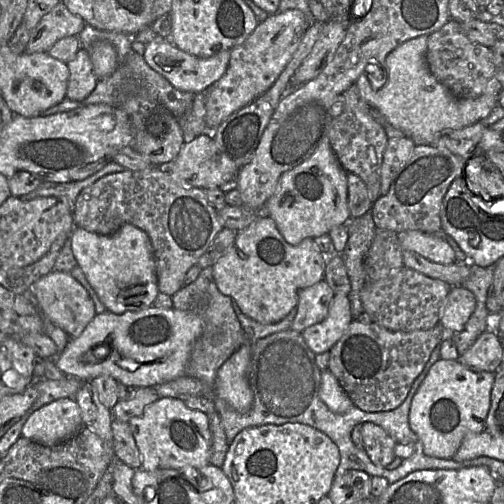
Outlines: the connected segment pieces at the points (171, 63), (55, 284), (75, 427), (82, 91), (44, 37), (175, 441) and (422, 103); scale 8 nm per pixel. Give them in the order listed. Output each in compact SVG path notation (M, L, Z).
M157 36L146 45L143 56L147 64L165 77L175 88L185 92L199 93L206 91L224 75L229 64L231 50L224 50L211 57L202 58L179 49L169 39Z
M51 271L32 285L30 295L42 315L71 338L79 336L97 314L87 290L73 278L70 272Z
M74 399L55 400L34 411L22 428L22 436L45 446L69 440L85 427Z
M80 47L75 58L66 64L69 69L66 97L83 101L95 89L98 81L87 49Z
M60 1L31 31L25 52L48 52L56 41L66 36L77 36L84 26L83 19L71 13Z
M173 397L159 398L141 416L131 418L128 423L142 459L139 469L179 470L184 466L200 469L210 464L212 433L209 418L202 411L187 407L183 400Z
M419 36L388 54L378 73L368 75L372 65L358 77L355 85L370 108L378 109L387 121L405 133L416 145L433 144L444 130L457 130L488 117L499 104L499 94L462 99L452 95L430 72L426 63L427 36Z

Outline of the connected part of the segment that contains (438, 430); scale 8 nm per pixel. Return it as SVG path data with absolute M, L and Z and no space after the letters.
M439 359L415 393L409 413L411 430L417 435L423 453L452 459L468 434L485 430L495 372L476 372L460 360Z

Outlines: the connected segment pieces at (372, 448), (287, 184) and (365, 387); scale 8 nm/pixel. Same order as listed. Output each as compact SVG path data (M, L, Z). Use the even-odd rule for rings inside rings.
M364 422L361 436L364 449L375 465L386 468L395 459L396 441L382 427Z
M326 135L313 154L297 167L285 172L277 188L265 202L264 215L271 217L283 238L296 246L305 238L316 238L350 221L347 171L335 156Z
M354 319L330 350L328 369L355 406L366 412L390 411L404 402L413 382L445 335L441 325L429 330L405 332L391 331L375 322L363 324Z

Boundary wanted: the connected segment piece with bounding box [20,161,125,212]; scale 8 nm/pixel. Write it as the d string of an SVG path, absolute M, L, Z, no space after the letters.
M113 161L108 162L101 169L96 171L94 174L89 177L71 182L43 182L35 190L31 191L20 198L22 200L33 200L38 197L57 197L60 198L63 202L67 202L72 212L74 212L74 203L76 201L79 193L89 185L96 182L98 179L102 178L107 174L112 174L116 172L122 172L125 168L118 163Z

